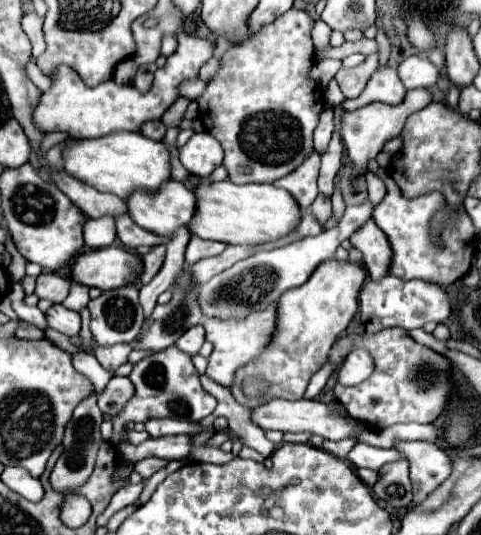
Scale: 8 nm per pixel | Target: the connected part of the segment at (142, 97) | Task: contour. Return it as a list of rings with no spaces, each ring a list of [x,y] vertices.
[[[177,33],[177,51],[167,57],[163,69],[155,71],[153,87],[147,93],[139,93],[133,85],[117,85],[113,79],[99,83],[97,87],[87,87],[81,77],[69,69],[59,67],[51,77],[53,87],[41,95],[41,101],[33,113],[35,125],[45,133],[51,131],[67,131],[77,139],[93,139],[103,137],[113,131],[139,131],[145,121],[161,119],[161,115],[177,101],[179,83],[185,79],[193,79],[199,73],[199,67],[211,59],[215,53],[215,43],[207,39],[199,39],[188,33]]]

